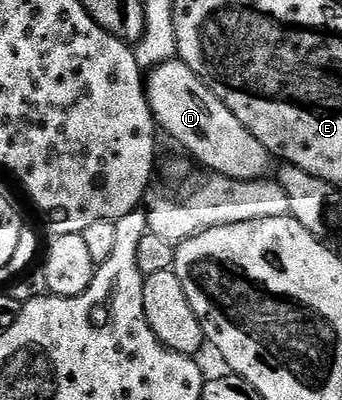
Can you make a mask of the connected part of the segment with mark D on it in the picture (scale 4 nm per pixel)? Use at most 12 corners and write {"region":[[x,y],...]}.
{"region":[[175,58],[144,83],[155,125],[211,173],[249,181],[270,152]]}

